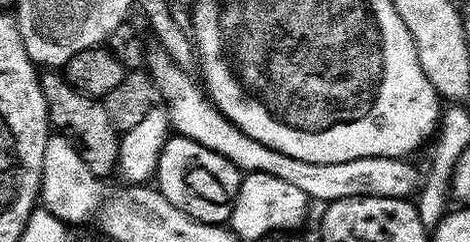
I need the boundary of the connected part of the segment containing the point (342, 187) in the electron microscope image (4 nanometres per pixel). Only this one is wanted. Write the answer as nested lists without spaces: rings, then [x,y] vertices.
[[[160,46],[154,47],[147,56],[147,71],[158,97],[161,96],[163,107],[169,113],[172,131],[179,136],[186,136],[207,150],[215,150],[215,154],[223,154],[242,173],[262,172],[275,178],[283,178],[283,182],[291,182],[299,186],[310,201],[328,202],[355,198],[356,196],[374,196],[375,198],[399,198],[404,200],[418,191],[423,180],[422,173],[416,172],[408,163],[408,159],[399,156],[368,156],[355,158],[351,162],[303,162],[303,158],[291,158],[271,146],[263,146],[263,142],[255,142],[247,134],[243,134],[217,108],[214,108],[206,93],[193,82],[194,77],[184,72],[168,53]]]

